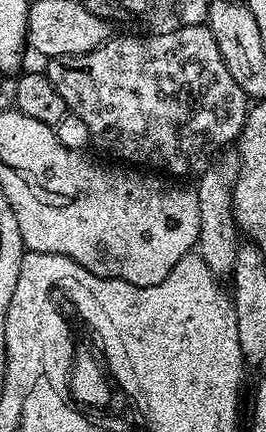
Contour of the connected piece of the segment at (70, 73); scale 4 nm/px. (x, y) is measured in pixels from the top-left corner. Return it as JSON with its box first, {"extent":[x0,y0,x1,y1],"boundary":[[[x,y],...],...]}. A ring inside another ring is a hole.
{"extent":[44,24,248,178],"boundary":[[[182,24],[175,32],[159,36],[117,36],[91,52],[49,57],[44,65],[46,76],[60,90],[67,109],[87,124],[95,149],[174,178],[201,176],[225,144],[237,141],[248,111],[248,98],[228,74],[212,30],[206,24]]]}

